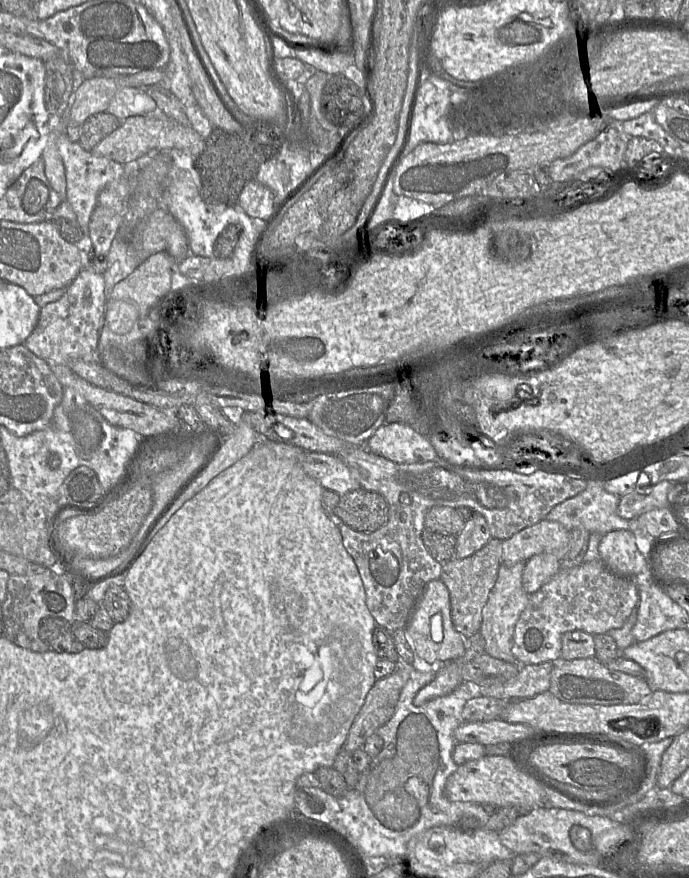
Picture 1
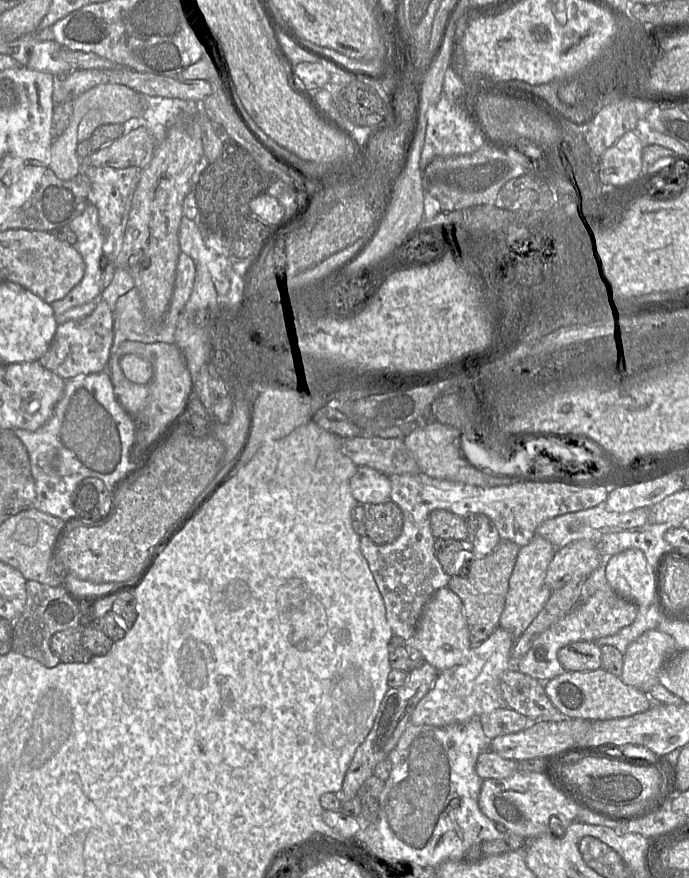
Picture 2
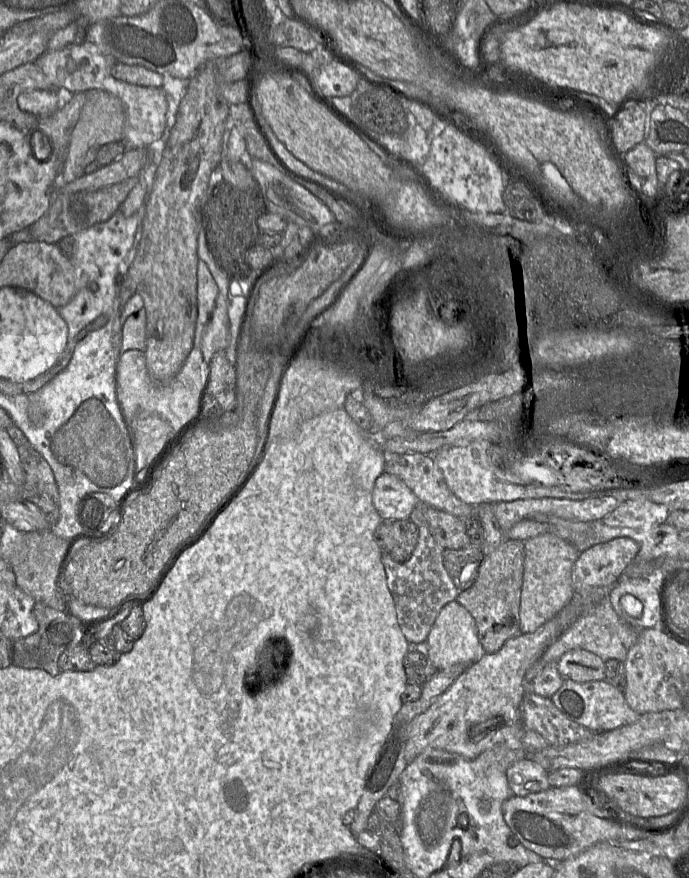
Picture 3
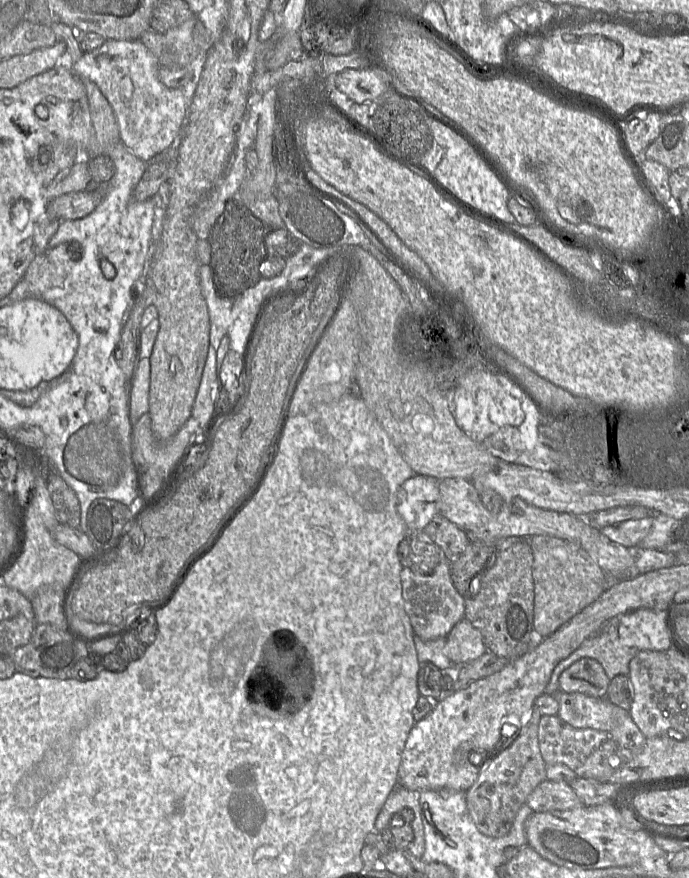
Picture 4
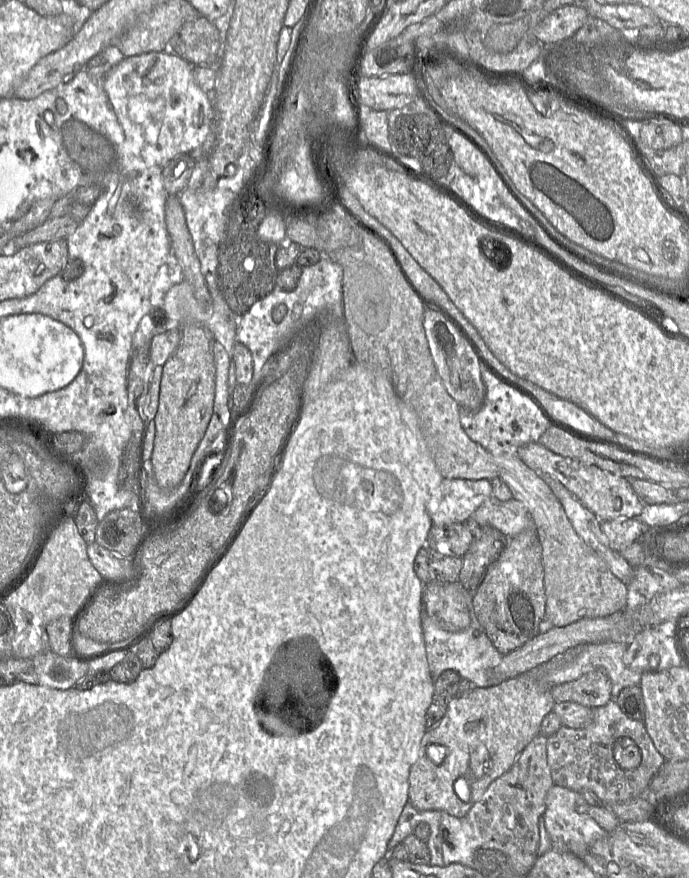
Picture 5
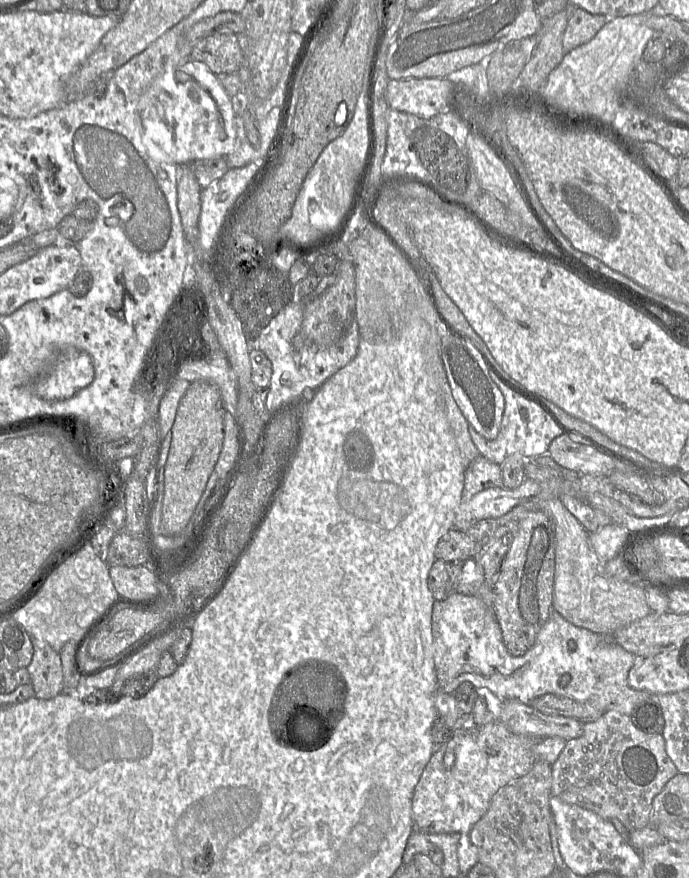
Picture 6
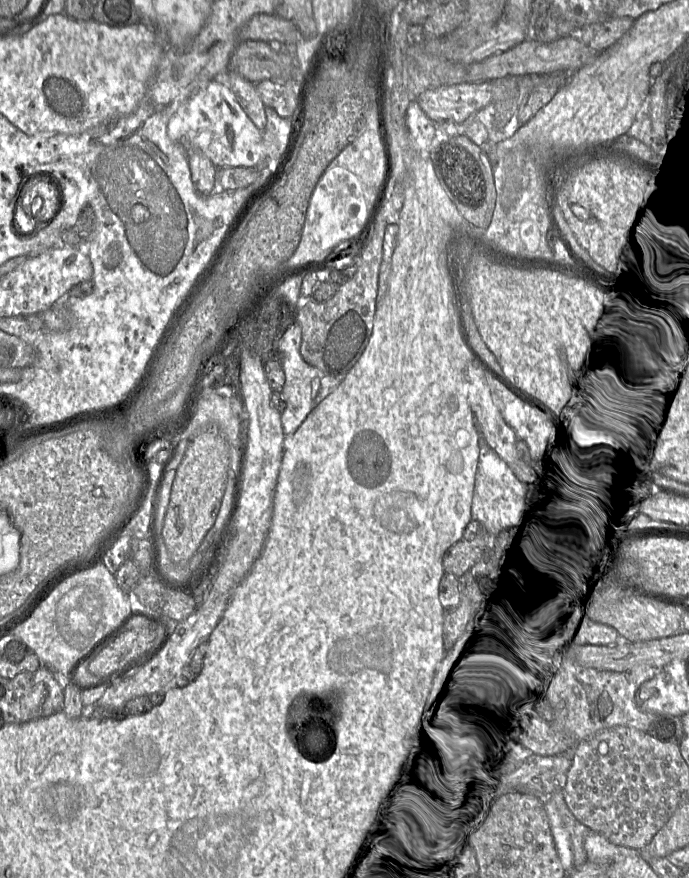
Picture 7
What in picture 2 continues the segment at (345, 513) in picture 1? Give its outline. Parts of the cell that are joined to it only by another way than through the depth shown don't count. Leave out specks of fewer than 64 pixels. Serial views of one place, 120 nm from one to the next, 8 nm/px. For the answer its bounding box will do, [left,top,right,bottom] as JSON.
[359,502,403,544]

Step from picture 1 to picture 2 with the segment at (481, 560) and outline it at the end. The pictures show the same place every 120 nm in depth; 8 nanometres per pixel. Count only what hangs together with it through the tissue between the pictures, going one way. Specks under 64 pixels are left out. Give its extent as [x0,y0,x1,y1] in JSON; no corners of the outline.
[447,540,520,647]

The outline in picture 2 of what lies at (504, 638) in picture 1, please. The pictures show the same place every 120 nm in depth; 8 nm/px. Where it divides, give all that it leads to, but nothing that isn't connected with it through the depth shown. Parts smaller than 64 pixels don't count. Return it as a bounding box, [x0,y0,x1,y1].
[499,536,557,640]

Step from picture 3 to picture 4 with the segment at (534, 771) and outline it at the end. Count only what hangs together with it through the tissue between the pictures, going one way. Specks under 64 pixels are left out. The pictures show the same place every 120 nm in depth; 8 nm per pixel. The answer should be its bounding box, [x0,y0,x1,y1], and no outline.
[527,782,583,812]

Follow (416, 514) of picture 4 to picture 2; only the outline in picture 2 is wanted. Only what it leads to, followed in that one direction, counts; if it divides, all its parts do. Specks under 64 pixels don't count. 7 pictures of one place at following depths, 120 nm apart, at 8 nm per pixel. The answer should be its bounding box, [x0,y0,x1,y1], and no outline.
[350,466,390,504]

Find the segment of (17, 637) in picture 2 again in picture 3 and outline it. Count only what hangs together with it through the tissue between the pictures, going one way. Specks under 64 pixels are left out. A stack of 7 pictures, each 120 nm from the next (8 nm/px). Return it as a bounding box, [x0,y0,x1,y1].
[12,601,86,676]

